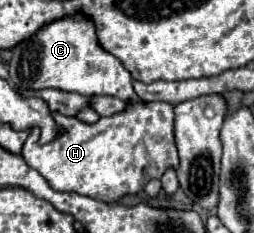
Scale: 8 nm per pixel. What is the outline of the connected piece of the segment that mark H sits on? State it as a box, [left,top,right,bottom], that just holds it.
[22,104,178,204]

